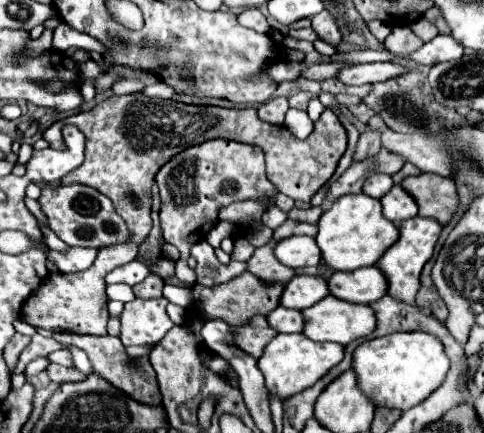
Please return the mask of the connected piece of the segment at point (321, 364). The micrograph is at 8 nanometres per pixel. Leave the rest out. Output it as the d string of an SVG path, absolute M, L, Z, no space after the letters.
M302 333L296 335L276 335L266 347L262 357L258 359L258 369L262 371L268 393L278 397L280 401L286 401L288 397L312 387L320 377L324 377L336 363L340 363L344 357L344 347L336 343L316 343L308 341Z

